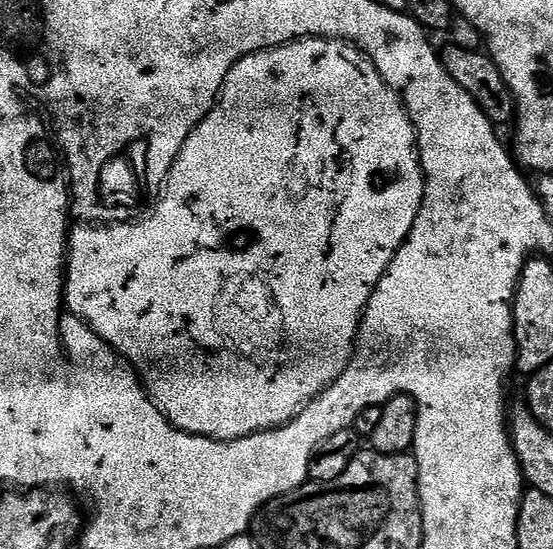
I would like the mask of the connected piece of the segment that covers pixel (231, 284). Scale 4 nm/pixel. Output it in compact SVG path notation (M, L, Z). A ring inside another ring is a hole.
M307 37L295 39L293 43L279 43L276 47L267 47L264 51L253 51L246 55L228 73L224 81L222 91L210 112L200 121L200 125L189 135L178 149L178 156L168 173L166 182L153 204L149 213L135 218L129 223L108 223L105 225L78 225L68 235L68 258L64 266L64 307L71 315L82 319L99 335L118 355L122 355L138 372L138 376L145 386L155 406L170 419L174 427L190 434L202 435L204 438L231 440L243 439L254 435L257 431L270 431L274 427L282 427L298 415L299 411L311 403L326 387L331 387L338 378L348 369L350 360L354 358L354 340L358 333L358 325L362 321L362 312L365 311L380 277L388 269L388 265L396 257L400 245L408 237L416 217L420 213L420 205L424 197L426 179L422 176L422 162L418 156L418 133L414 129L414 123L410 119L410 112L402 104L402 96L395 88L390 87L384 77L376 69L376 65L365 55L361 47L345 42L341 39L323 39L321 37Z

